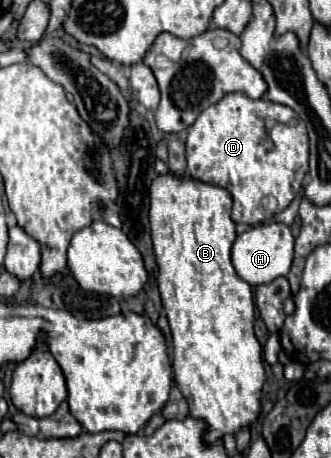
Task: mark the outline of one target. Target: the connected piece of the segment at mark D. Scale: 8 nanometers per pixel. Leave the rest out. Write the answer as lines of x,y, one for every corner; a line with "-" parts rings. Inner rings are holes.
230,93
216,105
204,109
188,127
186,139
188,175
196,181
224,187
234,199
234,223
258,225
268,223
272,215
280,213
300,191
300,183
308,171
308,133
298,113
286,105
268,99
250,99
246,93

